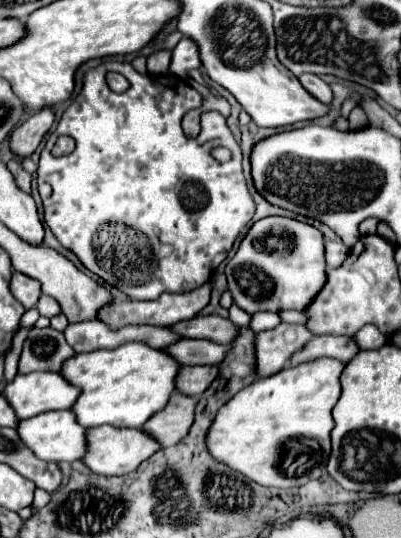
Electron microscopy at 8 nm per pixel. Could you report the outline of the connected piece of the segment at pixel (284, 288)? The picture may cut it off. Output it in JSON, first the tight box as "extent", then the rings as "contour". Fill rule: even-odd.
{"extent":[225,216,327,314],"contour":[[[271,216],[255,222],[247,236],[243,238],[237,254],[231,258],[231,262],[225,266],[225,276],[229,282],[229,292],[233,296],[233,302],[245,310],[247,314],[255,312],[283,312],[283,310],[307,310],[307,304],[315,300],[315,292],[323,288],[327,282],[325,274],[325,236],[321,230],[317,230],[311,224],[283,218],[283,216]],[[275,228],[283,228],[285,232],[291,232],[295,238],[295,248],[287,250],[273,250],[273,252],[259,252],[259,242],[269,236]]]}

